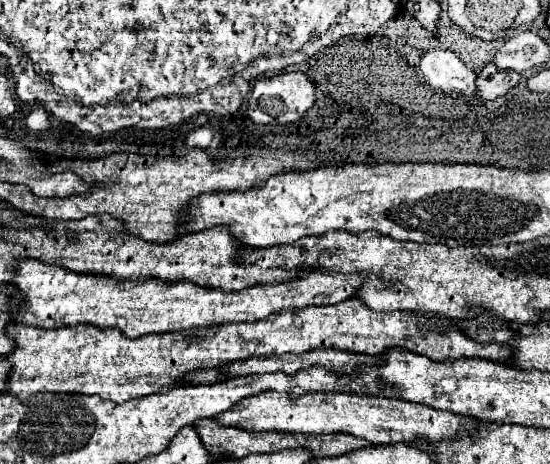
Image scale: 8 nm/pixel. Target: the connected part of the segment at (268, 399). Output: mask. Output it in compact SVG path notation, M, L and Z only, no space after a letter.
M266 390L256 396L244 398L234 408L226 410L226 414L216 416L216 420L224 426L234 426L250 432L292 432L292 434L352 434L358 438L364 438L372 444L396 444L396 442L414 442L416 438L426 438L430 442L438 442L444 438L456 438L458 428L464 426L466 430L474 432L476 424L480 424L474 418L452 414L452 412L442 412L434 410L424 404L414 404L414 402L402 402L394 398L380 398L380 396L358 396L358 394L334 394L334 392L312 392L312 394L292 394L292 392L276 392L276 390Z

